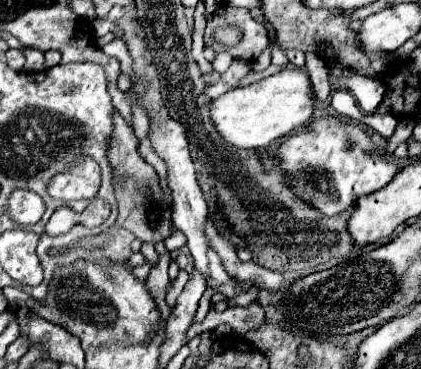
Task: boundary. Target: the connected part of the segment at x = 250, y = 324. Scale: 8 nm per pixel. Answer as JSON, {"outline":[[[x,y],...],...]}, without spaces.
{"outline":[[[252,301],[250,307],[228,307],[222,312],[217,312],[211,307],[202,323],[190,326],[186,333],[186,343],[204,331],[214,331],[220,324],[230,325],[238,335],[246,335],[250,329],[256,329],[262,323],[264,323],[264,309],[256,301]]]}

